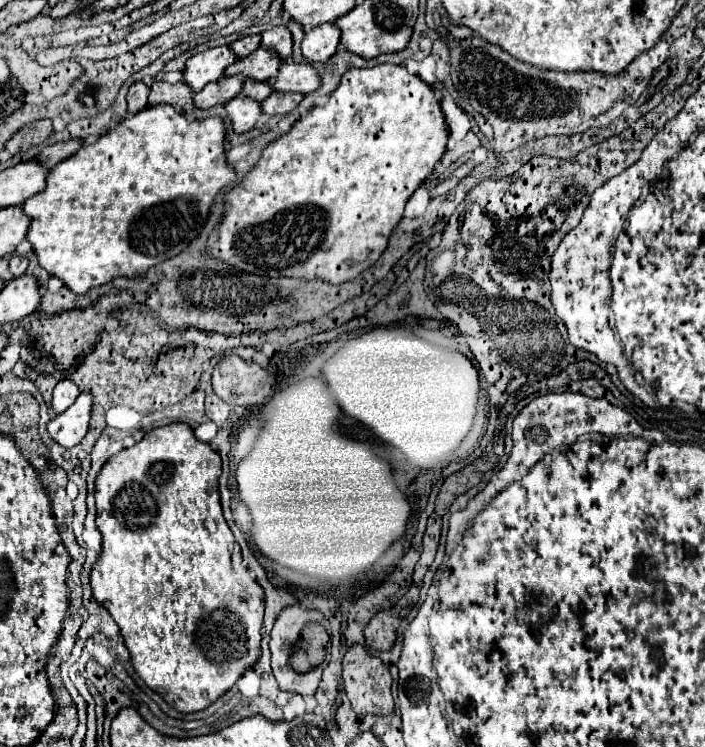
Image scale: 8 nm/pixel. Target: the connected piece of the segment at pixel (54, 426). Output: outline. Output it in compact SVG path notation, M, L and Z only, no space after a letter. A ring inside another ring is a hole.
M81 393L67 411L55 415L49 421L49 425L47 425L49 435L63 447L77 445L89 429L91 407L93 407L93 395Z

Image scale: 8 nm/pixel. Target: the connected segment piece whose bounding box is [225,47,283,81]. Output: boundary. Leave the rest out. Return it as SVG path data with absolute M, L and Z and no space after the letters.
M257 49L255 53L239 59L233 67L227 67L225 75L235 75L235 73L241 73L241 75L247 75L247 77L253 77L257 81L267 81L271 77L275 77L279 73L279 67L281 67L281 59L277 53L273 51L267 51L267 49Z

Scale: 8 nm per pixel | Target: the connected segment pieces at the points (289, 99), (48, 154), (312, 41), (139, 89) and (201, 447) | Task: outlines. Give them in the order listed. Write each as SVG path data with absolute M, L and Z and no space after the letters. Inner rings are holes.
M273 91L261 105L263 113L267 115L285 115L291 113L303 99L303 93L283 93L283 91Z
M69 139L63 143L55 143L55 145L47 145L39 155L39 163L43 163L45 169L53 169L57 163L65 161L67 157L71 157L73 153L77 153L81 149L83 141L81 139Z
M325 23L305 33L301 51L305 59L311 63L325 63L337 51L339 41L341 41L341 29L335 23Z
M137 81L129 87L129 93L127 93L127 103L129 103L129 111L135 115L139 113L141 109L145 109L149 105L147 97L149 97L149 85L143 83L143 81Z
M171 423L165 427L157 427L149 431L139 443L135 443L129 449L119 451L105 463L101 469L101 475L97 475L95 483L95 503L97 503L97 527L103 535L103 549L97 557L97 561L91 567L91 589L93 597L107 607L111 613L113 621L121 629L121 637L125 639L125 645L131 653L131 663L137 671L137 675L157 691L173 709L181 713L195 713L203 711L211 703L215 703L221 695L225 695L237 679L255 665L255 661L261 657L261 627L263 627L263 611L265 611L265 601L263 601L263 589L257 581L249 577L247 571L243 571L241 565L241 549L225 523L225 517L221 513L221 503L219 503L219 489L217 489L217 479L221 475L221 457L217 451L213 451L207 443L201 443L193 429L187 423ZM207 521L215 521L215 529L207 527Z

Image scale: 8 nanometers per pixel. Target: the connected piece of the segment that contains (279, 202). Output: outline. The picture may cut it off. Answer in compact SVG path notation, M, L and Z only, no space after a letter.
M379 65L373 69L349 69L341 77L341 85L329 95L329 101L321 107L313 107L313 111L305 117L301 117L295 127L285 133L281 139L269 143L263 149L263 155L259 163L243 177L239 185L235 185L225 195L225 215L221 225L211 233L209 237L209 255L233 263L235 267L255 273L255 275L267 275L267 277L303 277L303 279L315 279L321 277L331 283L345 283L349 279L355 279L359 273L369 269L385 251L391 233L399 225L405 203L413 195L413 191L425 183L425 179L433 173L435 163L443 157L449 141L449 129L445 123L445 115L441 111L441 101L435 95L435 89L427 85L421 77L411 75L405 65Z

